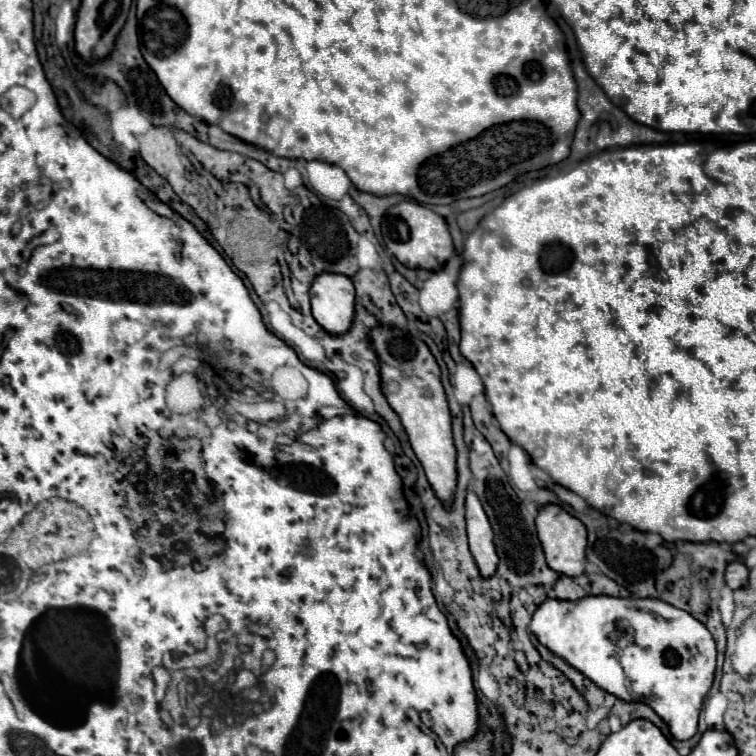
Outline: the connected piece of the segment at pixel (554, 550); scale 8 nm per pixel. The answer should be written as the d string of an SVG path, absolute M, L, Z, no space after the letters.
M545 504L543 508L539 508L539 514L535 518L535 526L537 526L537 536L543 546L549 568L553 568L555 572L567 574L567 576L579 576L581 572L585 572L587 532L585 532L585 526L581 524L581 520L577 520L575 516L571 516L569 512L565 512L557 504Z

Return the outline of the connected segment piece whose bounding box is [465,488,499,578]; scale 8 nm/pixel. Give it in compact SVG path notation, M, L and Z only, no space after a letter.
M467 488L465 496L465 520L467 520L467 536L469 536L469 548L471 554L481 570L481 574L487 578L497 568L497 554L493 546L493 530L485 516L485 510L481 508L481 502L477 500L475 492Z

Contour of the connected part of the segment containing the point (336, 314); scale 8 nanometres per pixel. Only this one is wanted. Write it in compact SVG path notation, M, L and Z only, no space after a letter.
M321 272L317 280L313 280L311 290L311 310L313 318L331 334L345 334L351 326L353 320L353 304L355 304L355 292L353 292L353 282L347 276L337 276L335 272Z

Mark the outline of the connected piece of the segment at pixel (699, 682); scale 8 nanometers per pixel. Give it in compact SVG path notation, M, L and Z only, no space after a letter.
M585 596L575 602L549 598L537 606L529 628L543 646L565 658L605 692L611 692L621 700L641 700L649 704L669 724L669 730L677 740L689 740L697 732L703 698L713 684L717 650L709 630L685 610L679 610L663 600L635 596Z

